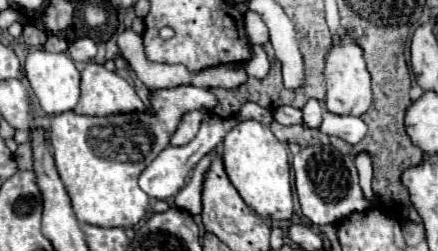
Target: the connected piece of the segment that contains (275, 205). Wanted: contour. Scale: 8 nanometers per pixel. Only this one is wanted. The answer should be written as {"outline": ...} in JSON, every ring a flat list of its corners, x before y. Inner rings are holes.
{"outline":[[245,120,227,134,223,140,223,166,237,188,245,204,255,210,261,218,271,220,291,220,293,216,293,196,291,196,291,170,287,144,279,142,267,124]]}

